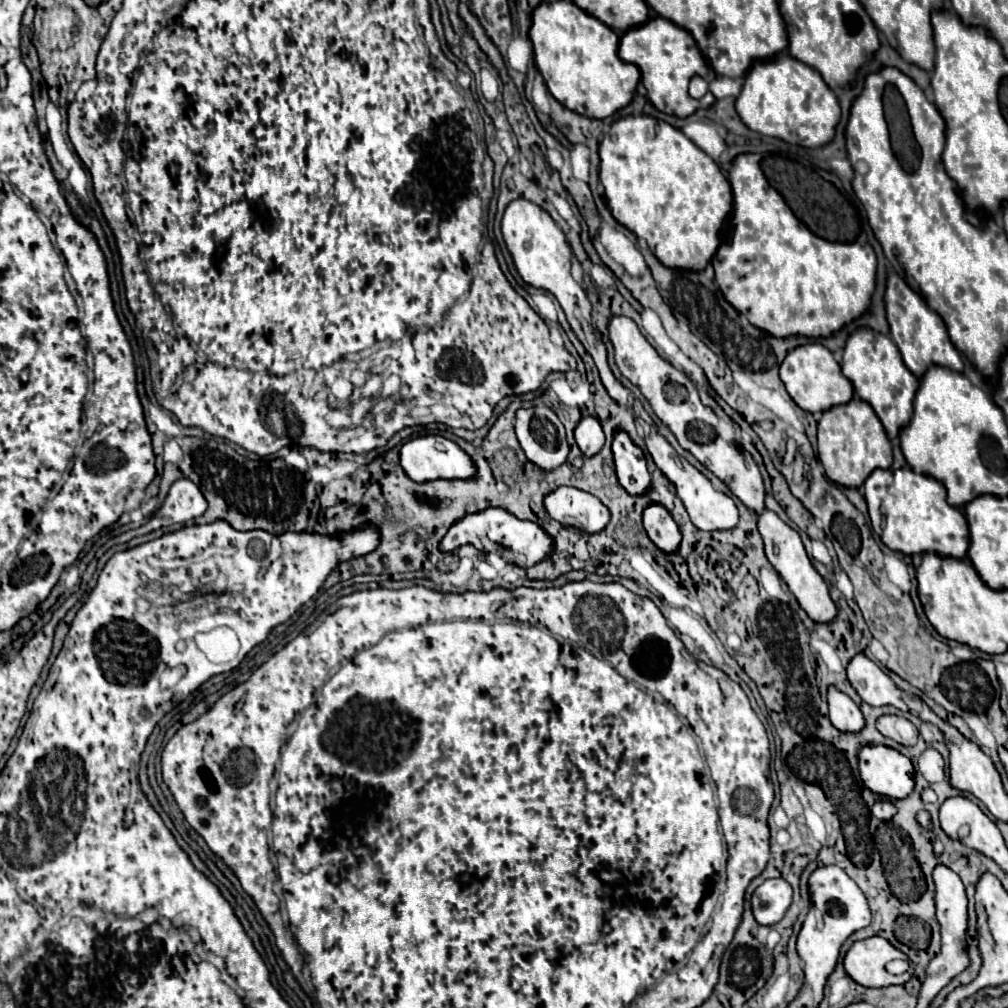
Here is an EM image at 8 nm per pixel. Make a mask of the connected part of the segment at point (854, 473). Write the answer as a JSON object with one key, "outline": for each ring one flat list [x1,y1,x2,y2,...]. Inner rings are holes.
{"outline":[[852,397,848,403,822,413,818,421,818,459,830,481,844,487,860,487,872,469,888,469,892,465,892,445,874,409,860,397]]}

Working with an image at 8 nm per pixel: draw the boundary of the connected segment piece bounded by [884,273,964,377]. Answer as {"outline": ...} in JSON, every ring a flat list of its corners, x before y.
{"outline":[[890,273,886,279,884,305,886,305,886,319,890,325,890,337,898,345,906,367,916,377,920,377,920,373,924,373,928,365,948,365,948,369,962,371,964,363,960,351,950,341,944,323,940,321,940,317,936,317,932,309,928,309,926,301,916,291,912,291,898,273]]}

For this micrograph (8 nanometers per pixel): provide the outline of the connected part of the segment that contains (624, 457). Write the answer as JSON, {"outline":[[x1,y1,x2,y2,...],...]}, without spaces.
{"outline":[[616,433,612,441,612,453,620,485,630,495,644,495,646,491,650,491,650,473,644,453,632,443,626,433]]}

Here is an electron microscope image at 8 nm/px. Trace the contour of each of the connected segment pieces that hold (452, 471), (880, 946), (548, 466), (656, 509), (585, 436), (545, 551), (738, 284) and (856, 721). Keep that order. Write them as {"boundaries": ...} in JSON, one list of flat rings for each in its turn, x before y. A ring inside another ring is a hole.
{"boundaries":[[[426,435,416,437,402,445,400,449,400,465,406,475,416,483,436,481,436,479,472,479,476,475,476,465,466,451,462,451,454,441,442,435]],[[868,937,864,941,856,941,844,957,846,973,864,987,888,987,906,983,914,971,906,971,896,977,886,971,886,963,892,959,906,959,902,951,898,951,884,937]],[[544,403,516,413,516,435,528,461,542,471,554,471,566,463,570,447,564,425]],[[650,505,644,511,644,529,652,543,666,555,672,555,678,551,682,533,672,519,672,515,662,505]],[[584,417,574,429,574,439,586,457,594,457,604,447,604,431,596,417]],[[486,509,474,515,468,515,460,521,456,521,456,525,452,525,444,537,444,541,440,543,442,551,454,551,462,545,474,545,478,551,482,553,498,553,502,555,508,563,514,563,518,567,532,567,540,561,546,561,552,553,554,553,554,539,536,523,532,521,522,521,512,517,512,513,504,511,504,509]],[[760,153,736,155,728,171,734,195,734,235,730,241,722,243,712,257,716,285,738,313,746,315,752,325,774,337,828,337,868,309,876,283,874,249,868,243,830,243,810,233,810,229,794,217,780,193,768,185,762,169,758,167,760,159]],[[838,689,828,691,828,707,830,707,830,721,842,733,858,733,864,729,866,721,858,705]]]}

